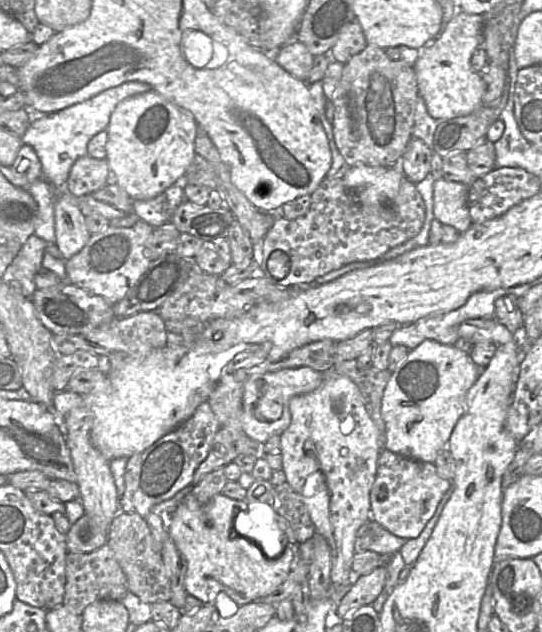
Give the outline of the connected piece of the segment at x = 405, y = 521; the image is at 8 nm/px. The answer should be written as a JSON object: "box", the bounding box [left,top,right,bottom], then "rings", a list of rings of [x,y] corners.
{"box":[370,448,452,538],"rings":[[[383,448],[370,493],[371,519],[395,536],[417,538],[451,486],[452,480],[440,477],[434,463],[405,458]]]}

